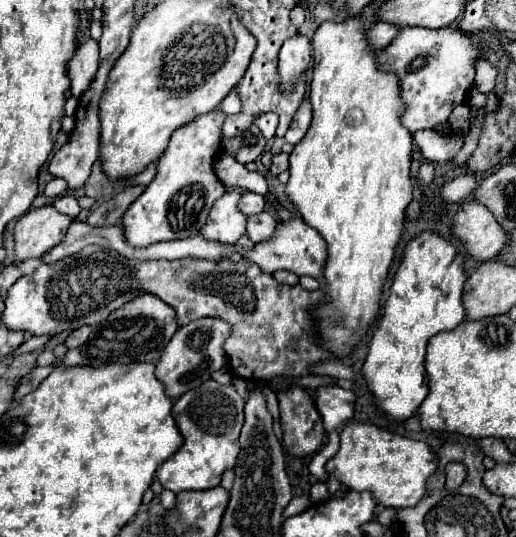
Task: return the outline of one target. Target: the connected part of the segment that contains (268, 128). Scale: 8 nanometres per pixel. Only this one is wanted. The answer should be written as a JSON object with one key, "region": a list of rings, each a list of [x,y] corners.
{"region":[[[262,113],[254,119],[254,125],[262,131],[262,135],[266,139],[272,139],[274,131],[276,131],[276,125],[278,125],[278,115],[276,113]]]}

